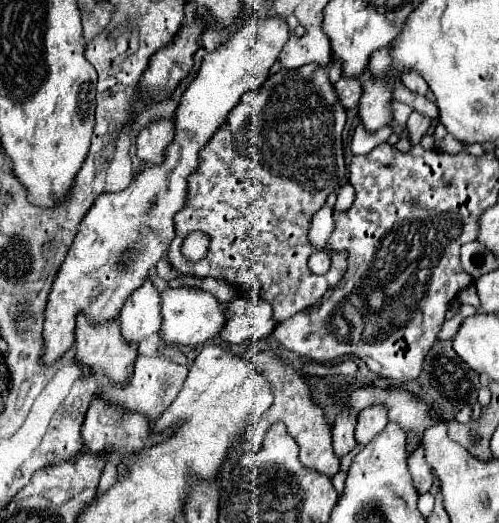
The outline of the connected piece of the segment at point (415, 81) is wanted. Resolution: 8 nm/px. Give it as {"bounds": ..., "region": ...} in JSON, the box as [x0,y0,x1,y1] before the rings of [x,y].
{"bounds":[403,73,429,97],"region":[[[407,73],[407,75],[403,77],[403,83],[405,83],[405,87],[407,87],[407,89],[411,89],[413,93],[419,93],[421,97],[425,97],[425,95],[429,93],[427,83],[425,83],[419,75],[415,75],[415,73]]]}

